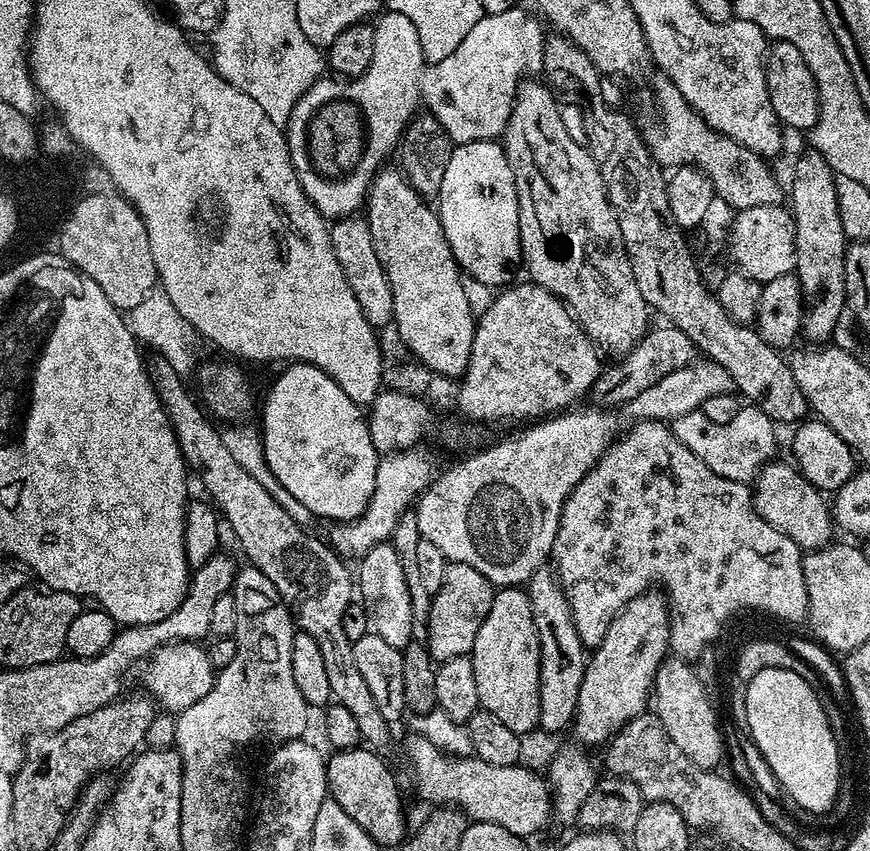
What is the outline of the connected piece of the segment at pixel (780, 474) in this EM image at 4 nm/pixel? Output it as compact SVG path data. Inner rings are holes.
M769 461L761 468L753 485L753 500L760 517L774 530L782 530L802 550L828 547L833 539L834 517L825 495L816 488L795 465ZM832 536L832 537L831 537Z

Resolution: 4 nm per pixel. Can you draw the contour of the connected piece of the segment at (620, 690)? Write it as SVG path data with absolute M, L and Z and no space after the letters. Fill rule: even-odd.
M649 590L638 594L616 615L614 622L606 630L602 642L591 653L590 659L584 666L582 690L578 690L578 706L574 729L580 740L588 744L607 745L608 741L636 716L645 715L650 697L654 692L654 681L660 663L669 655L668 638L670 636L670 622L672 613L668 611L668 597L663 591Z

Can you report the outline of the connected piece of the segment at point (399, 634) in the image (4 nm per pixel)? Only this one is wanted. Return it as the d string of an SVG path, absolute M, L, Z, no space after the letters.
M390 542L374 546L365 556L359 557L360 576L358 572L358 596L368 611L368 623L371 631L378 638L383 638L386 643L395 648L404 649L413 643L411 602L409 587L406 586L405 575L395 547Z

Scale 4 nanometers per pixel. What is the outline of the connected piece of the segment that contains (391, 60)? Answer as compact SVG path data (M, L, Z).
M517 6L510 10L502 10L502 14L485 14L481 16L480 21L470 29L470 34L466 34L466 38L462 38L462 46L458 46L458 50L454 50L454 54L450 54L450 58L442 58L442 62L437 64L429 64L425 61L422 54L422 46L418 42L418 30L414 30L414 26L410 23L410 18L406 18L406 14L401 12L385 11L383 15L375 21L374 27L374 58L370 62L370 66L361 76L348 79L337 78L335 75L328 74L323 78L316 80L302 94L302 98L298 98L298 102L294 106L294 110L290 114L286 125L286 135L288 138L288 149L290 150L290 158L294 170L298 174L298 182L306 190L306 194L310 198L310 202L316 209L326 218L339 218L341 216L351 216L361 211L362 205L365 203L368 195L368 187L372 185L372 177L385 167L388 151L397 147L398 141L408 123L413 116L417 115L420 103L424 103L427 111L434 117L438 118L438 122L442 122L442 126L446 130L446 134L450 134L453 145L465 144L466 142L478 142L479 140L496 140L503 137L504 128L508 124L508 119L512 113L512 104L516 100L516 89L520 87L522 78L529 74L536 74L544 67L544 42L546 39L545 25L539 19L535 20L523 6Z

